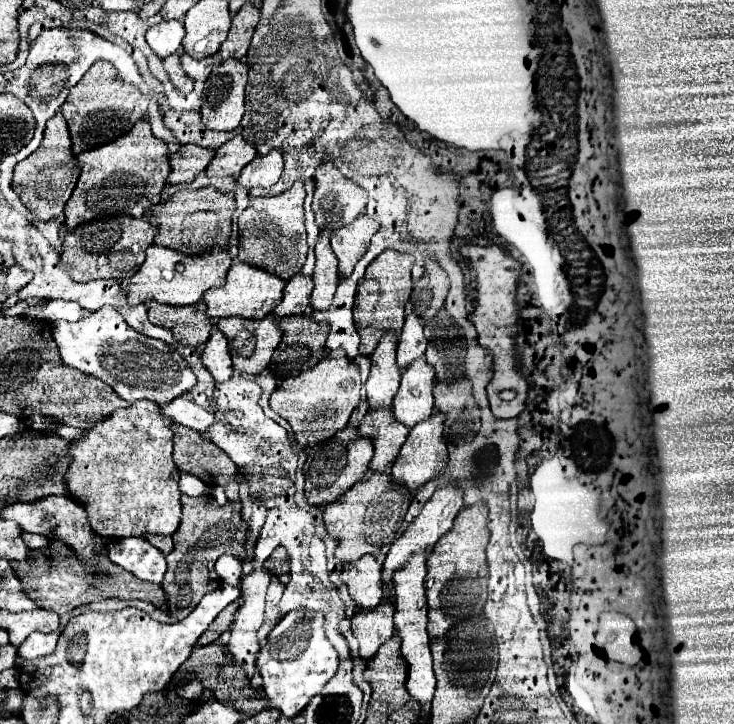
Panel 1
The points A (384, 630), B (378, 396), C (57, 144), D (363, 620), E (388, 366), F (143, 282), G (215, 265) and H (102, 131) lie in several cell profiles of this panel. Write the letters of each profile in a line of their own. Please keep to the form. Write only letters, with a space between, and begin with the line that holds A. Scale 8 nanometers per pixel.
A D
B E
C
F G
H

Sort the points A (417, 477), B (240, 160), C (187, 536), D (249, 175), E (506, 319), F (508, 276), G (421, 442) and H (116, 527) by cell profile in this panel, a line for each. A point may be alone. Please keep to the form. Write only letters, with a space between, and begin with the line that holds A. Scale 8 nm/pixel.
A G
B
C
D
E F
H

